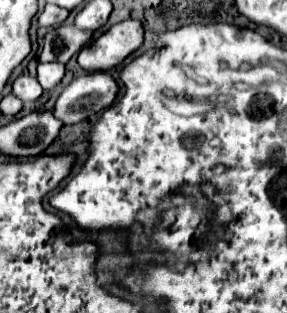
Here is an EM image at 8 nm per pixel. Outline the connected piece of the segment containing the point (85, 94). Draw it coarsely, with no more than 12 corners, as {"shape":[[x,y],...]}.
{"shape":[[104,72],[74,78],[54,104],[64,124],[78,124],[116,98]]}

